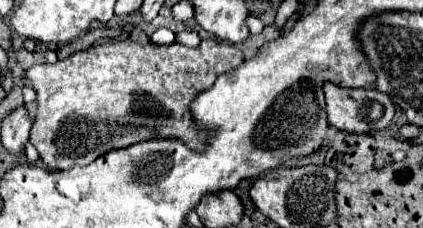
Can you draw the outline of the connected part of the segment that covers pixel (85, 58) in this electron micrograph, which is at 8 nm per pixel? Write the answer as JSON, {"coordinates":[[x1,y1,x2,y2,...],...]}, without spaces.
{"coordinates":[[115,40,75,52,55,64,31,66,23,74,23,82,37,92,37,118,34,119,30,142,37,148,41,160,51,170,65,170,73,166,91,164,105,152,131,146,153,138,181,138,189,148,203,150,207,134,197,130,189,106,193,98,207,90,223,72,235,70,243,62,243,52,221,40,201,40,197,48,181,44,155,46,133,40]]}

